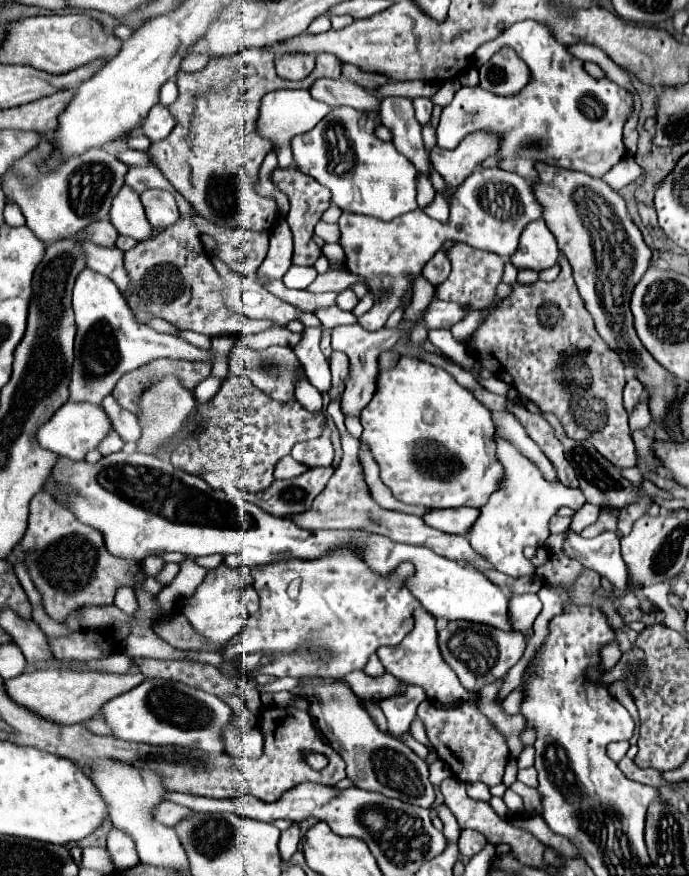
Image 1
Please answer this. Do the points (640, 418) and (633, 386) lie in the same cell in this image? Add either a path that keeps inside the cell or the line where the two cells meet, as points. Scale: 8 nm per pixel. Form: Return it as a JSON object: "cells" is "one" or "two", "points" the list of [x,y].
{"cells":"two","points":[[630,412],[632,412],[632,410],[637,406],[637,403],[641,400],[641,397],[643,396],[643,393],[645,391]]}

